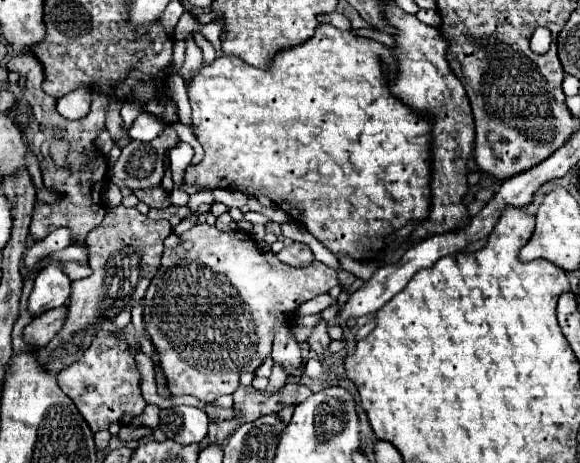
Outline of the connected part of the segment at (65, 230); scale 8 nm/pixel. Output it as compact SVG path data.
M59 227L55 231L51 231L45 239L41 241L35 241L33 247L27 249L25 253L25 265L29 271L35 269L35 265L49 253L53 251L59 251L59 249L65 249L73 243L73 237L71 237L71 229L69 227Z

